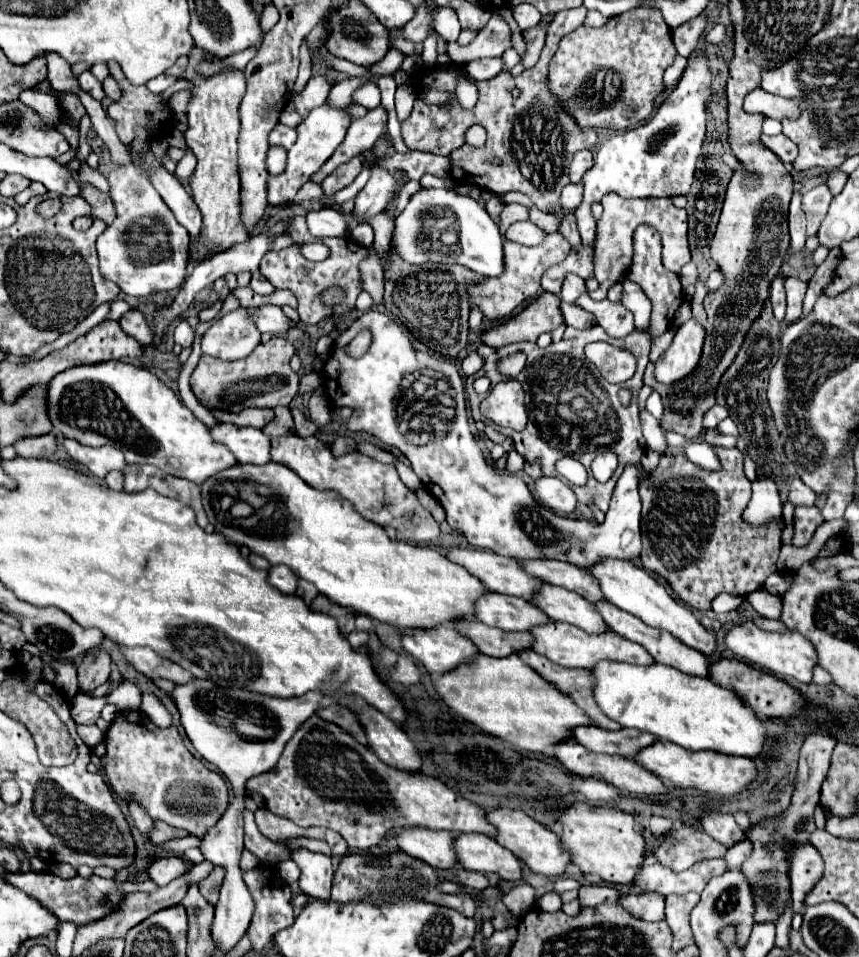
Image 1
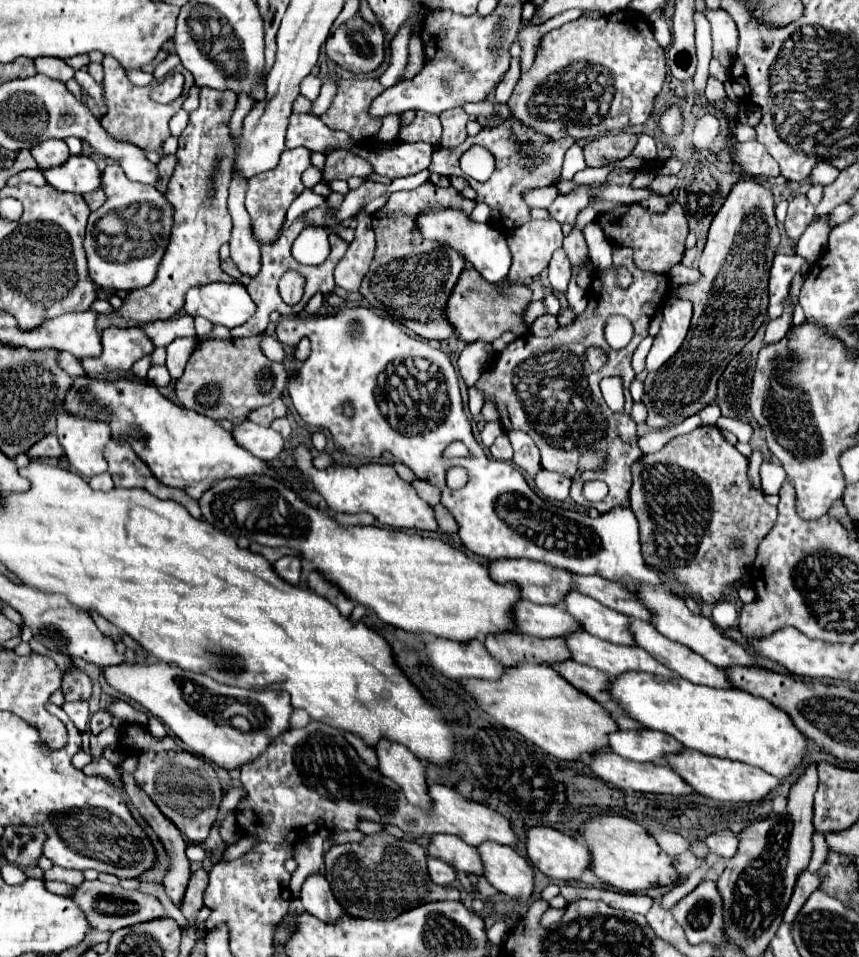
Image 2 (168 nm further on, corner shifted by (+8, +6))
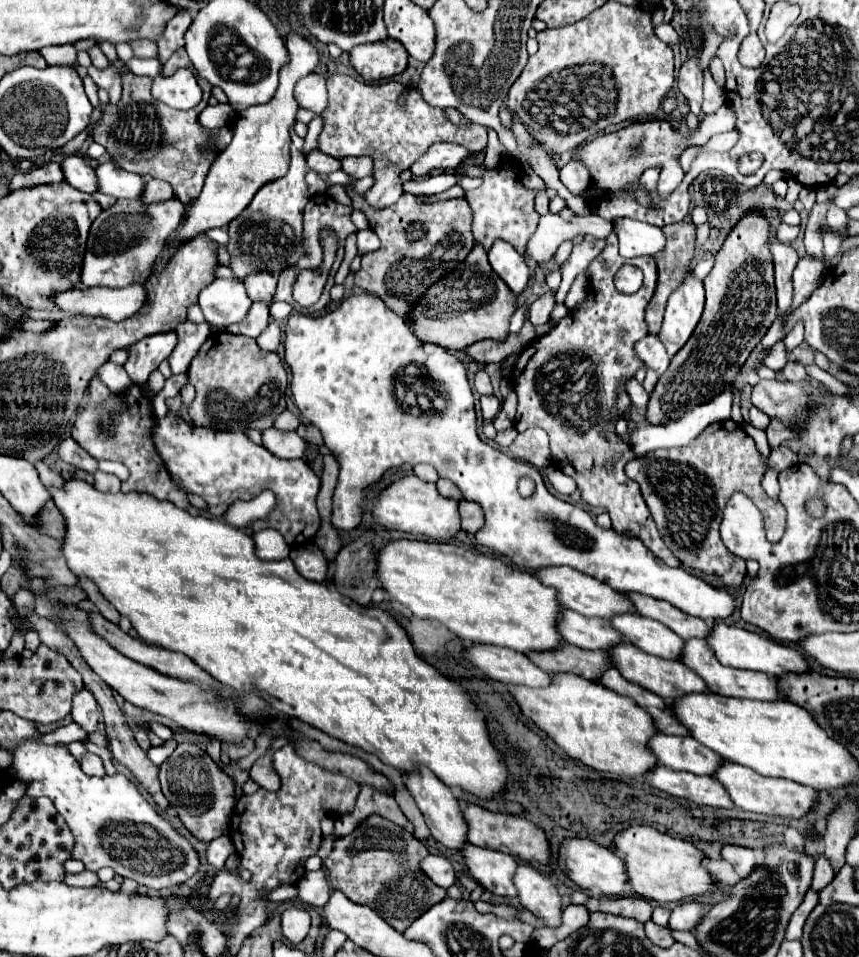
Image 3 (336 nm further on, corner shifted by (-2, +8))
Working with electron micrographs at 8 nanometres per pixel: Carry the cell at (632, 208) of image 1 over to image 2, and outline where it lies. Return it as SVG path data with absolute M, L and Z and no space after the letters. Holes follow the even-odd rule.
M633 203L633 205L619 209L617 213L603 215L603 219L599 217L599 221L613 243L627 245L635 251L637 267L659 273L659 275L669 275L671 267L681 263L681 257L685 251L685 239L687 239L687 219L685 219L685 211L681 209L679 203L671 203L669 209L661 215L651 215L649 211L645 211L643 207ZM621 211L623 211L623 215L619 215ZM613 217L619 221L621 229L613 229Z

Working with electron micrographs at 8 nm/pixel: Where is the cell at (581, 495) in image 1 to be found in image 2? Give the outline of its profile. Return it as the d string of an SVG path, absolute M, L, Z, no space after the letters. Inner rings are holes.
M613 247L613 269L599 271L595 269L591 275L591 285L587 289L587 307L575 319L573 325L559 327L549 337L535 337L531 333L519 337L507 349L503 349L493 365L481 375L477 381L477 389L487 393L497 401L499 417L505 431L519 429L525 431L541 451L541 465L547 471L557 471L571 479L571 499L583 507L595 507L599 513L607 509L615 509L617 505L629 507L629 489L631 489L631 471L629 467L641 457L641 449L637 445L635 421L631 419L631 393L629 383L633 381L635 373L631 369L631 355L637 345L647 337L649 321L659 309L663 307L669 295L669 283L665 275L641 271L633 263L633 251L629 247ZM627 267L633 275L633 285L629 289L615 287L615 269ZM607 315L625 315L631 319L635 327L635 335L631 343L621 349L613 351L605 337L603 337L603 321ZM589 347L607 349L607 363L599 371L591 371L585 359L585 351ZM603 377L621 377L625 389L625 409L621 413L613 413L607 403L601 399L599 381ZM605 449L609 453L609 461L605 471L599 473L579 473L577 459L585 451ZM587 481L603 481L609 487L609 493L603 501L589 503L583 497L583 485Z

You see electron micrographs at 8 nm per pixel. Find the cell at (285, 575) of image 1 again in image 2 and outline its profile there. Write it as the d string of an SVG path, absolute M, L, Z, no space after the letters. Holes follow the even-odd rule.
M281 557L275 565L275 571L291 585L299 583L299 575L301 575L301 561L297 557Z

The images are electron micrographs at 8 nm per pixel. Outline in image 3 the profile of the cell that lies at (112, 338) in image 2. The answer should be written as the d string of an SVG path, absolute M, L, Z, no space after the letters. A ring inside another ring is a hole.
M155 333L139 343L133 343L127 347L127 361L125 361L125 371L135 383L145 383L149 379L149 373L159 367L163 359L167 359L177 343L175 333Z

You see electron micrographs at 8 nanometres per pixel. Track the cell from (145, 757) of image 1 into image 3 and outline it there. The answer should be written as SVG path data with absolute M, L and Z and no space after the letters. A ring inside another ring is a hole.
M193 743L177 745L177 751L173 751L173 755L159 767L159 781L163 795L177 811L183 825L197 839L209 843L221 835L229 835L227 823L235 807L233 781L217 767L217 763L203 749Z

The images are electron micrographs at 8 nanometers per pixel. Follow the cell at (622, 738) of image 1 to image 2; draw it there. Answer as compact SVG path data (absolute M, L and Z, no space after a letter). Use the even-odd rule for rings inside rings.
M639 729L639 731L615 731L609 735L613 753L631 761L653 761L659 763L665 755L681 753L683 745L661 731Z

